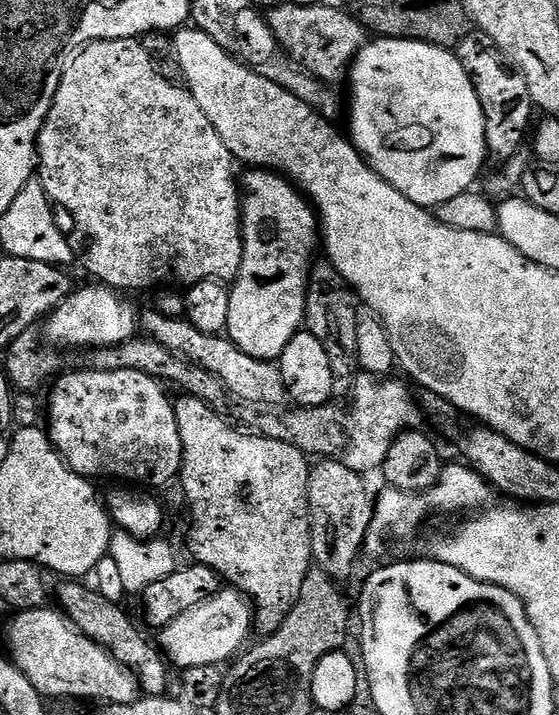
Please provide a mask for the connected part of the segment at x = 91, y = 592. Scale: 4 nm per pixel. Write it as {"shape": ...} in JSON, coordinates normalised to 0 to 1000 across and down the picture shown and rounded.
{"shape":[[[122,808],[113,813],[107,824],[98,824],[97,834],[107,838],[106,855],[122,863],[132,876],[154,892],[175,898],[193,910],[215,929],[231,936],[240,947],[242,955],[250,957],[252,969],[258,973],[292,973],[301,962],[301,934],[288,908],[277,899],[272,901],[243,880],[243,873],[220,856],[215,845],[197,842],[197,836],[182,836],[182,831],[172,827],[170,821],[150,818],[150,814],[138,814]]]}

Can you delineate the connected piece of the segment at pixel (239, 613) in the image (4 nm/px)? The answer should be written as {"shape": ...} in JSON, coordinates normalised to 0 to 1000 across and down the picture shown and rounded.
{"shape":[[[401,820],[369,842],[333,853],[333,859],[324,859],[320,864],[311,864],[311,870],[284,880],[283,901],[292,916],[309,930],[317,929],[317,936],[377,929],[401,931],[438,905],[436,894],[442,892],[444,883],[449,885],[453,878],[454,852],[445,835],[413,820]]]}

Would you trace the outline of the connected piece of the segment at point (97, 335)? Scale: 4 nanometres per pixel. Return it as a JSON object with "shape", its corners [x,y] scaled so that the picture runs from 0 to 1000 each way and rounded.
{"shape":[[[191,400],[165,401],[172,403],[138,401],[100,429],[100,435],[84,443],[88,483],[109,481],[114,487],[170,490],[200,487],[245,469],[247,436],[243,442],[234,422],[229,421],[234,418],[224,417],[213,407]]]}

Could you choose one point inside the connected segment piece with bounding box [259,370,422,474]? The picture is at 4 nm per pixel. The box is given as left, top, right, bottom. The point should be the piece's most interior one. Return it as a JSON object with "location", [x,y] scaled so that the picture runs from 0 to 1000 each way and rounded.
{"location":[644,611]}

